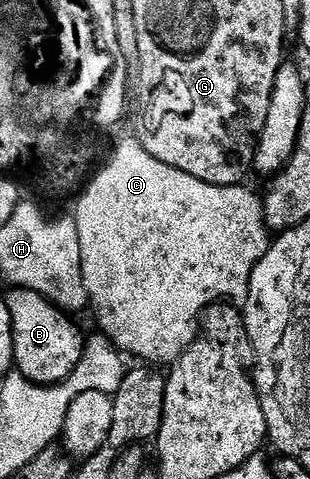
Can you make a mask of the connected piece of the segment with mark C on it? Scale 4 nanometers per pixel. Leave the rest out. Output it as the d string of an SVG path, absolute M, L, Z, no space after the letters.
M130 140L123 141L116 147L115 154L107 161L107 166L86 182L85 188L77 197L79 202L75 205L73 216L77 227L77 239L81 243L83 282L87 288L90 308L92 310L95 308L95 317L99 320L98 332L104 333L120 353L128 358L140 357L143 360L140 362L143 363L155 363L151 361L173 363L198 337L199 318L210 305L222 302L224 299L231 303L242 303L247 300L253 267L257 267L259 260L267 254L269 230L267 222L263 219L263 202L260 194L246 189L246 184L214 185L205 183L201 179L193 179L193 175L185 175L185 171L177 171L177 167L169 167L169 163L161 163L161 159L153 159L153 155L145 151L139 140Z

